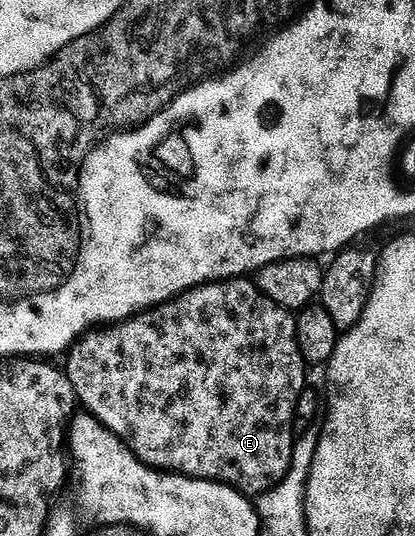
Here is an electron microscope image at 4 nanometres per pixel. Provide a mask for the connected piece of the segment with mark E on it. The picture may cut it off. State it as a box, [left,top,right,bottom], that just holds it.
[64,278,308,498]

